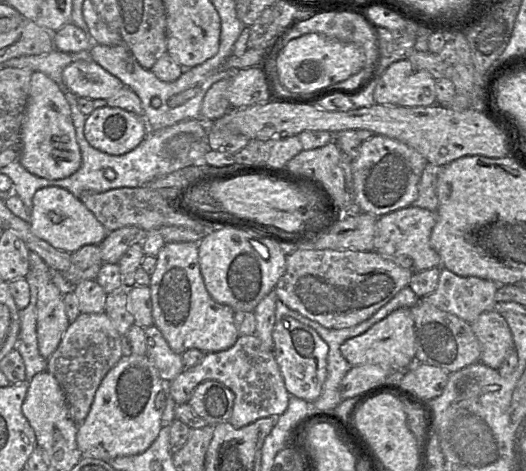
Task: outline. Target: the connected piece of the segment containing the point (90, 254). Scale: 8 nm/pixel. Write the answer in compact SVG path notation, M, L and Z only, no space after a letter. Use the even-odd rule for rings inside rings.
M85 245L70 254L70 267L62 275L72 284L84 280L96 280L103 264L99 245Z

